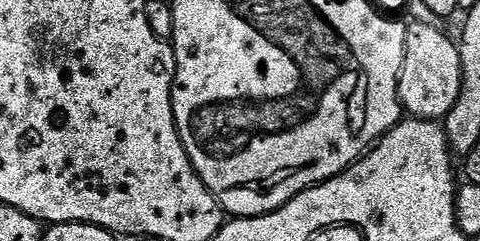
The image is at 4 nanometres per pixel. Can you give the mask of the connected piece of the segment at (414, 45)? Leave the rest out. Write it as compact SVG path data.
M411 23L406 30L406 53L402 63L402 73L398 75L398 99L411 117L420 120L441 121L448 114L448 110L456 106L456 98L460 96L462 67L458 44L450 41L440 29L438 24Z

